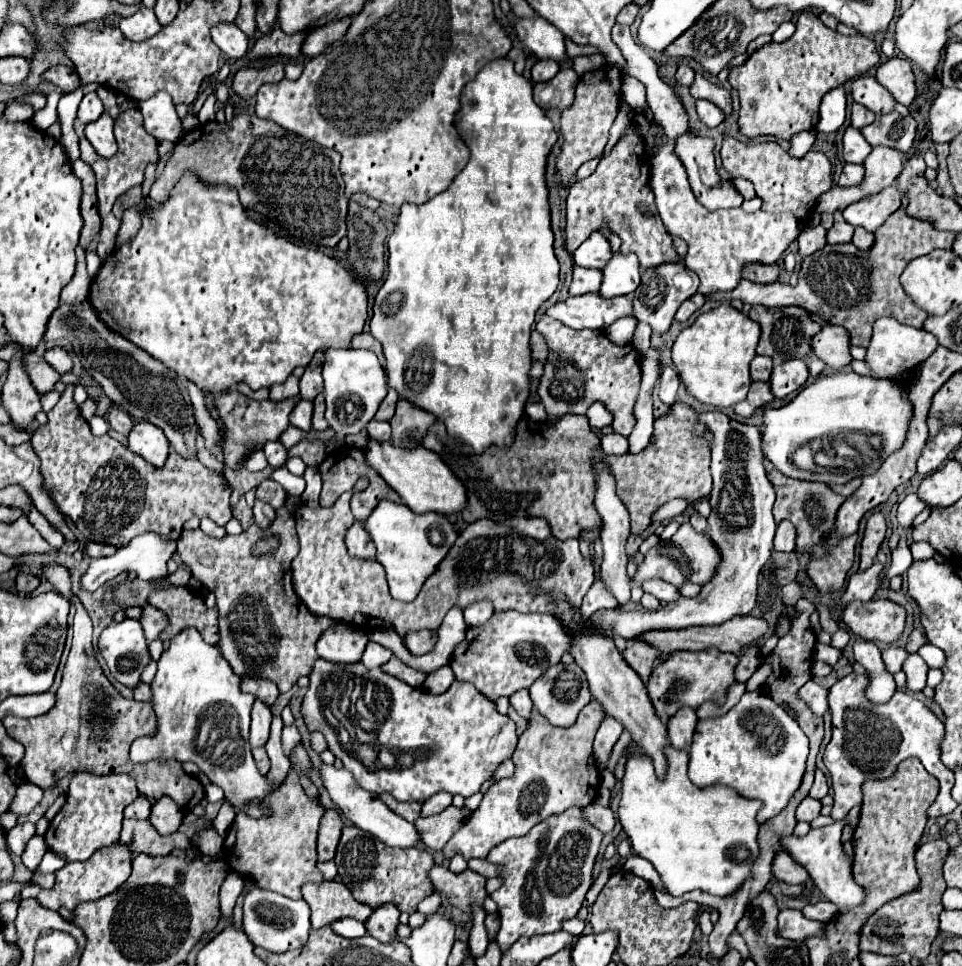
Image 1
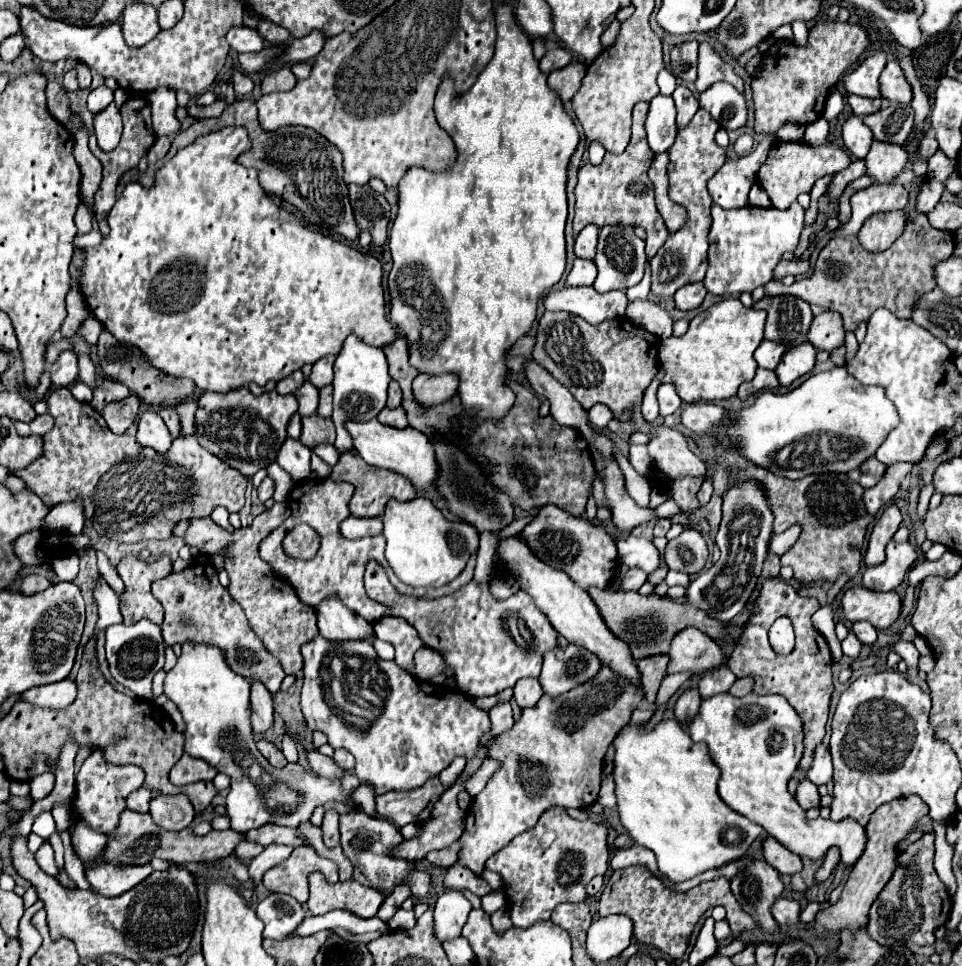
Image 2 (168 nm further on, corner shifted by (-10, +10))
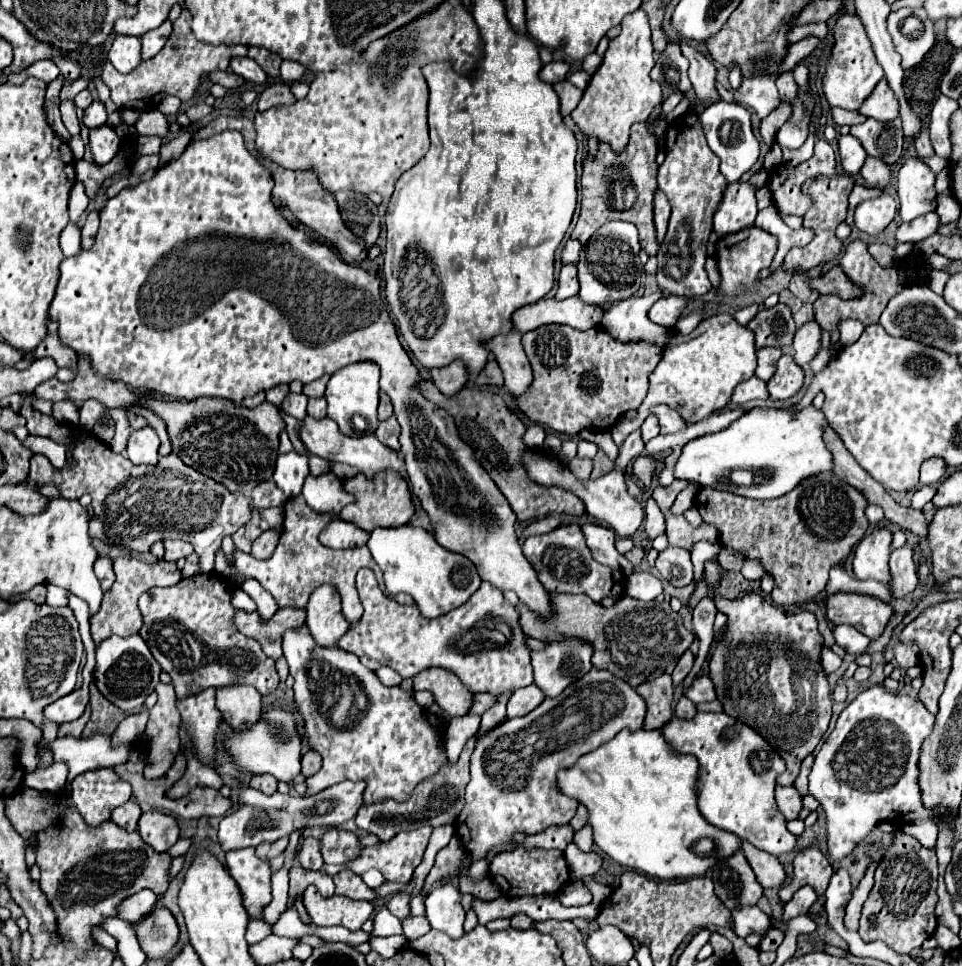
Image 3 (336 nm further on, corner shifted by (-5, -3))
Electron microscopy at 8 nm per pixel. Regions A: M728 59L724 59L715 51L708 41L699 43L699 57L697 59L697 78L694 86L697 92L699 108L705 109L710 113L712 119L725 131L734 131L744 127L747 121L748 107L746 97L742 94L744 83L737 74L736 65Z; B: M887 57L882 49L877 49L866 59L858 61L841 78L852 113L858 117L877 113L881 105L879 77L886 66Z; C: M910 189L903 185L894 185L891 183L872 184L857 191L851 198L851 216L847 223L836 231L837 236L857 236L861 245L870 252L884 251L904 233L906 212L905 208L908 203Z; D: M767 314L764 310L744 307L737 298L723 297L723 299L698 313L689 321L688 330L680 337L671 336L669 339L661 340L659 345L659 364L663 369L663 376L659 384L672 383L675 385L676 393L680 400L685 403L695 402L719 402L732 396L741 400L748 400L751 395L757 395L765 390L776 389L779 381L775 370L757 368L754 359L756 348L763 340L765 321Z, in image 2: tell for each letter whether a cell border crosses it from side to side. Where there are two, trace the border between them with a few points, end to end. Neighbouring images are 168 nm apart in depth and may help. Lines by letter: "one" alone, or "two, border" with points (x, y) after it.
A: two, border (741, 91), (725, 81), (719, 81), (697, 94)
B: two, border (849, 94), (865, 96), (880, 98)
C: two, border (903, 210), (897, 209), (872, 214), (861, 225), (857, 235)
D: two, border (756, 367), (752, 378), (743, 382), (737, 388), (737, 394)

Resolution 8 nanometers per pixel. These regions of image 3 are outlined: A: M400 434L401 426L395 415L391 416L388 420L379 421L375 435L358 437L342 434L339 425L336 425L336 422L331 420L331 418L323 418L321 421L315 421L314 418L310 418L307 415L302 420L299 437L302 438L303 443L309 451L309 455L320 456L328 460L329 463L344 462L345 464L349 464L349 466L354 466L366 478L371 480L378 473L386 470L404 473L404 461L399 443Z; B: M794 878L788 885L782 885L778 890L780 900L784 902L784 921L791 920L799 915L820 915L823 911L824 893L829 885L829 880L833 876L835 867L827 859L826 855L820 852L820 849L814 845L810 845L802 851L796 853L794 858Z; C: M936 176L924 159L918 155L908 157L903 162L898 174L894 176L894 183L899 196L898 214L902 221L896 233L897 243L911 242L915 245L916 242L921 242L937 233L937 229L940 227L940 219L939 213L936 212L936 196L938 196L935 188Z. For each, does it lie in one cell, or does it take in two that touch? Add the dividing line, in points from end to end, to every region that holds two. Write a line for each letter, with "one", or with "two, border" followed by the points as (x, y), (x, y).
A: two, border (373, 435), (384, 445), (399, 451)
B: two, border (785, 903), (799, 887), (808, 884), (817, 894), (817, 898), (809, 911), (811, 913)
C: two, border (935, 210), (933, 209), (909, 221), (902, 222)

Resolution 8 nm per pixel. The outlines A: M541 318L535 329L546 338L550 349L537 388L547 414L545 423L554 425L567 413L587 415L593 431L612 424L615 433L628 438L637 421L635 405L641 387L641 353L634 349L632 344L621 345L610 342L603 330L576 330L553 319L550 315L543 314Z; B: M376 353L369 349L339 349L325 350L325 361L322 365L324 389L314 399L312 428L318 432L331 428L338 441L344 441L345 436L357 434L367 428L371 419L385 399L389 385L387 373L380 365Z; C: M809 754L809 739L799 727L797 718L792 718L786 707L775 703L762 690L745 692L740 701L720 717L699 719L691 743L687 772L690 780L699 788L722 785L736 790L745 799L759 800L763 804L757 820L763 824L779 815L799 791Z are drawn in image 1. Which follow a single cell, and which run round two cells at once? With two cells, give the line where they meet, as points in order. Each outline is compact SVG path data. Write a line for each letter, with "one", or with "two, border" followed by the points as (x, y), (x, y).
A: two, border (587, 414), (587, 409), (595, 401), (600, 401), (613, 415), (612, 424)
B: two, border (322, 393), (324, 397), (324, 418), (329, 427)
C: one

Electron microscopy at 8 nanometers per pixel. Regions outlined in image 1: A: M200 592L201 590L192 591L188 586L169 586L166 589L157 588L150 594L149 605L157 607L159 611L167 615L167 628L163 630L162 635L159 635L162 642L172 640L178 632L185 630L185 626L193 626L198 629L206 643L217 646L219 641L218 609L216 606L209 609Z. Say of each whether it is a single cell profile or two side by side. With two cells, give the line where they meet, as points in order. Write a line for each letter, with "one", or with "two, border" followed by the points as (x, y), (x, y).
A: one

